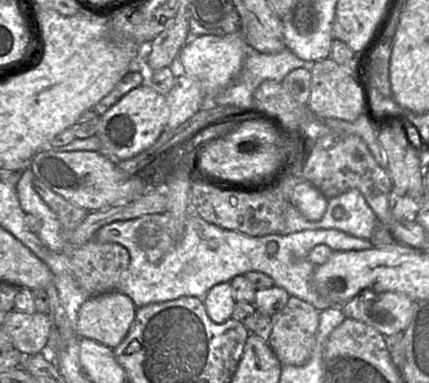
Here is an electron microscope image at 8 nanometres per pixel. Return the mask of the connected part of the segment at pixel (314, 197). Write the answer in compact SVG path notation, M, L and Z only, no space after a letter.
M299 180L291 192L291 204L308 220L320 220L327 208L328 199L310 182Z

